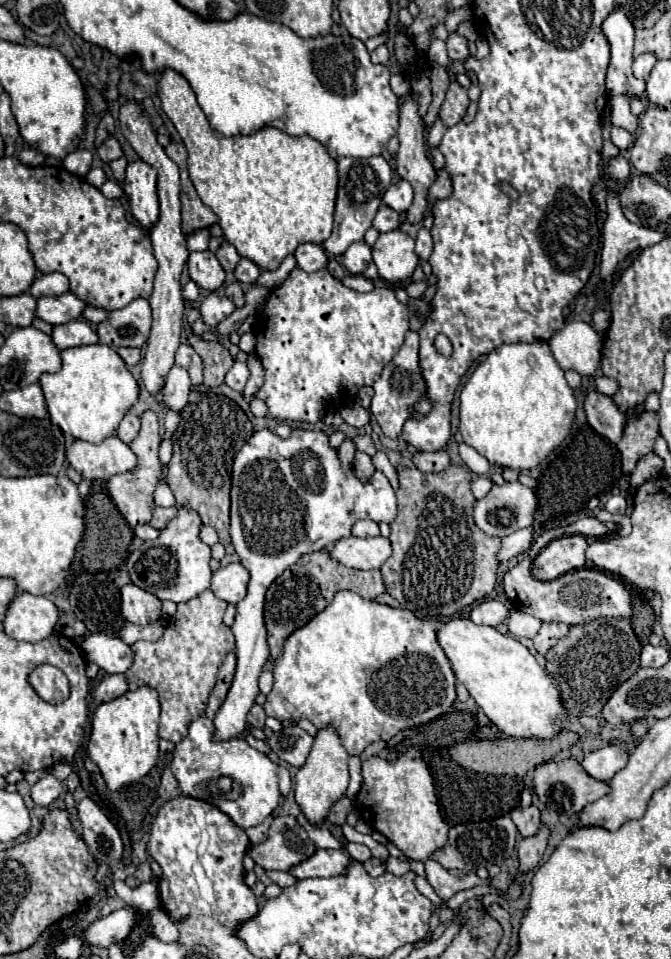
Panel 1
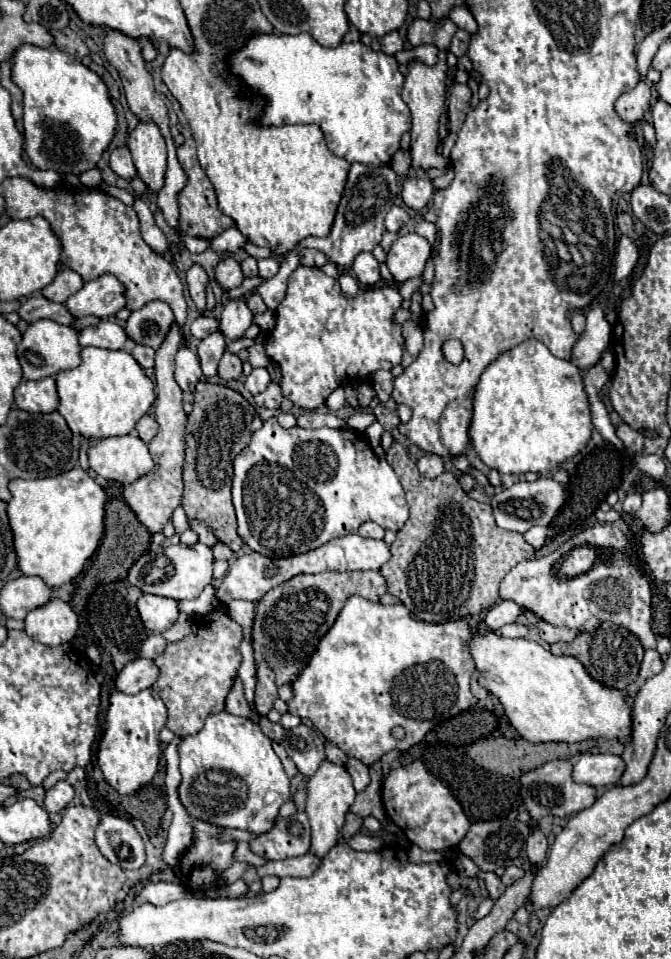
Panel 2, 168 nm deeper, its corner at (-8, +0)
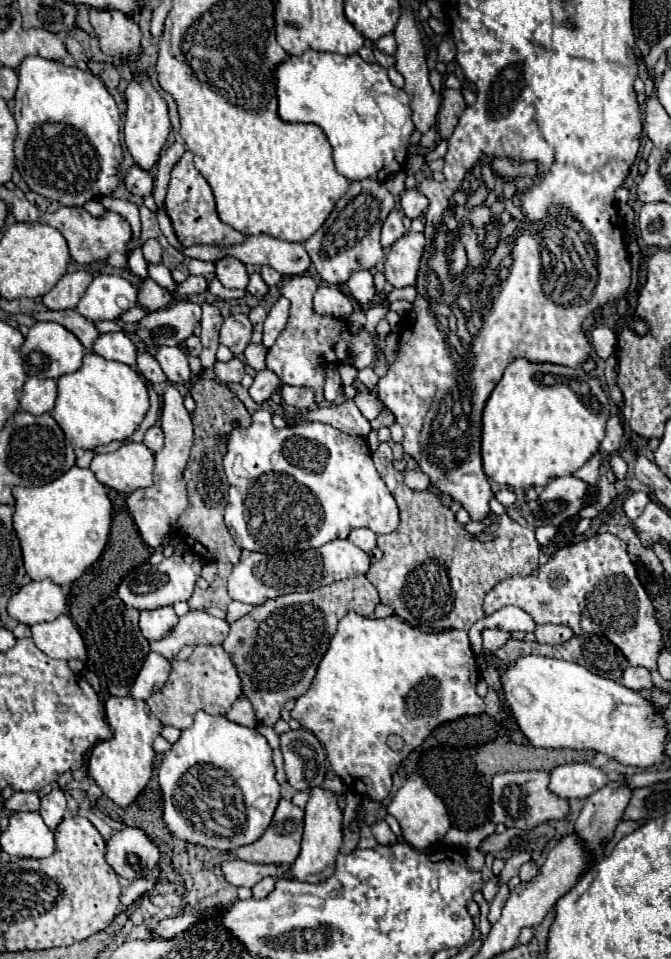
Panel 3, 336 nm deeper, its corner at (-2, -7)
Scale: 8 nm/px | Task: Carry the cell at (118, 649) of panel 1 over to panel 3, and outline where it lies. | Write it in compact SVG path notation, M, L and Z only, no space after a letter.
M190 609L184 617L180 617L170 635L150 643L150 651L166 659L174 659L184 645L222 645L228 631L230 625L224 619L216 619L200 609Z

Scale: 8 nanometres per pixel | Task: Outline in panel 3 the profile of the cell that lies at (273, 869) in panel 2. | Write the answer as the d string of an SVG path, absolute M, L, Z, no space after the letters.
M240 859L222 861L220 869L226 881L236 887L254 887L264 877L282 877L286 873L280 865L256 865Z

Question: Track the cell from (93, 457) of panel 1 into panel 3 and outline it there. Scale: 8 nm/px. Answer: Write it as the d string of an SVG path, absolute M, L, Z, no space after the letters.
M126 443L114 453L94 455L90 471L98 481L120 493L152 485L154 453L144 443Z

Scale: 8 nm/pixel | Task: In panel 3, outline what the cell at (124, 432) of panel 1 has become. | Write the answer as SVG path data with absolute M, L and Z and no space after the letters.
M154 425L154 427L150 427L148 431L146 431L146 435L144 435L144 441L142 441L150 451L160 451L162 447L164 447L164 435L162 435L162 429L158 427L158 425Z

